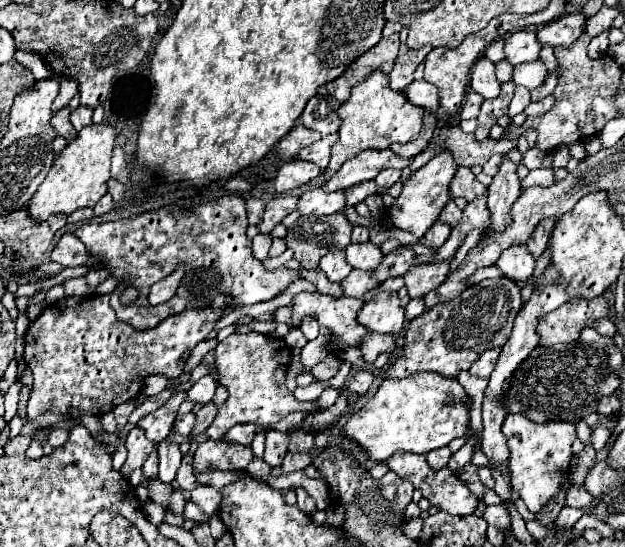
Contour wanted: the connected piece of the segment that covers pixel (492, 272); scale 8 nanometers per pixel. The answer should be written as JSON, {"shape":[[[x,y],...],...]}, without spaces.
{"shape":[[[496,266],[480,268],[469,277],[468,284],[474,285],[480,283],[484,279],[495,279],[503,276],[504,274]]]}

